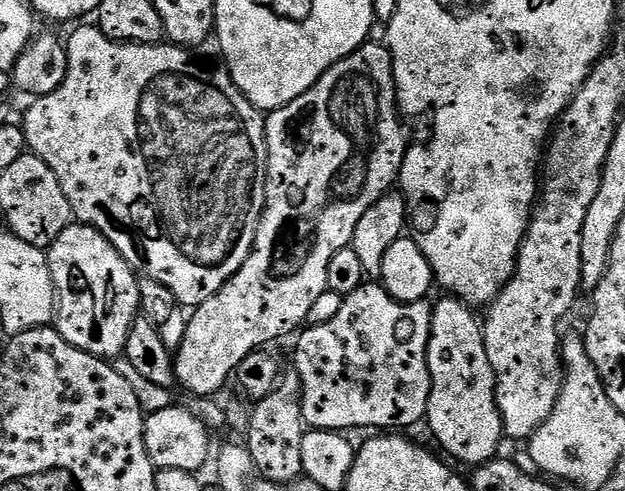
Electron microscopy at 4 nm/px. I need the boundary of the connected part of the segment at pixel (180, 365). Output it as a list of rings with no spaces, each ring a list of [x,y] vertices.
[[[369,41],[363,47],[359,47],[354,53],[350,53],[342,61],[335,63],[321,79],[302,97],[290,101],[284,107],[279,107],[276,111],[267,116],[264,125],[264,136],[268,142],[268,176],[266,177],[266,201],[264,202],[264,212],[258,225],[256,240],[252,246],[252,252],[246,257],[242,269],[234,273],[234,277],[228,284],[214,297],[210,297],[201,307],[195,308],[188,315],[188,328],[186,337],[182,337],[182,345],[174,352],[174,370],[179,390],[189,391],[192,395],[204,395],[200,397],[216,397],[216,394],[223,389],[233,378],[236,367],[242,362],[250,352],[257,349],[267,348],[268,343],[275,339],[280,339],[283,335],[299,332],[308,323],[308,314],[314,301],[322,297],[322,293],[328,290],[326,285],[326,268],[330,266],[330,257],[338,249],[349,246],[354,237],[354,229],[358,229],[358,221],[362,221],[362,213],[378,201],[388,191],[397,186],[402,161],[406,157],[410,146],[410,140],[404,136],[402,116],[396,105],[396,82],[392,72],[392,54],[388,51],[383,42],[375,43]]]

